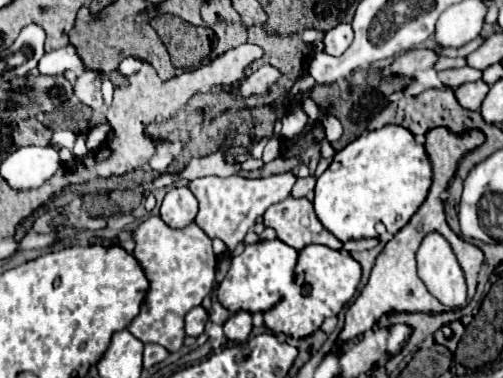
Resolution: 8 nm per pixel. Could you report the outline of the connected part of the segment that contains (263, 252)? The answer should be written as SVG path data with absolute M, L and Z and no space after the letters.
M281 239L247 245L241 255L235 255L231 259L231 267L217 289L219 303L231 313L237 313L237 311L265 313L273 309L295 281L297 257L299 253L293 247L285 245Z

